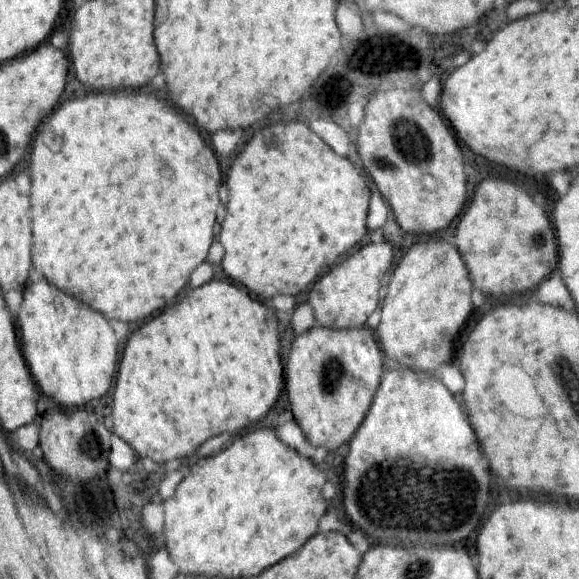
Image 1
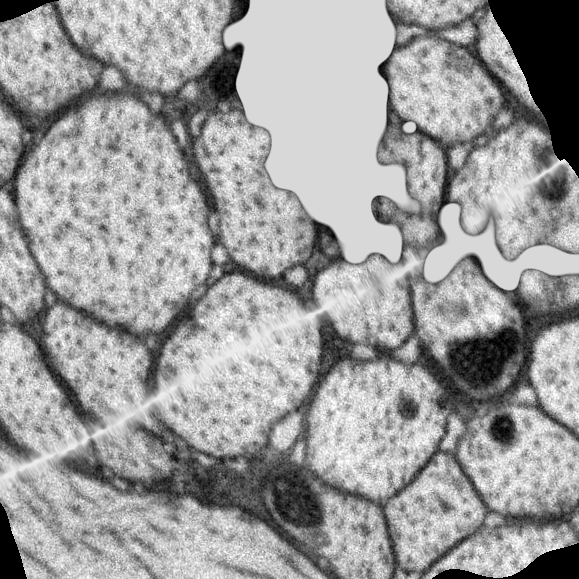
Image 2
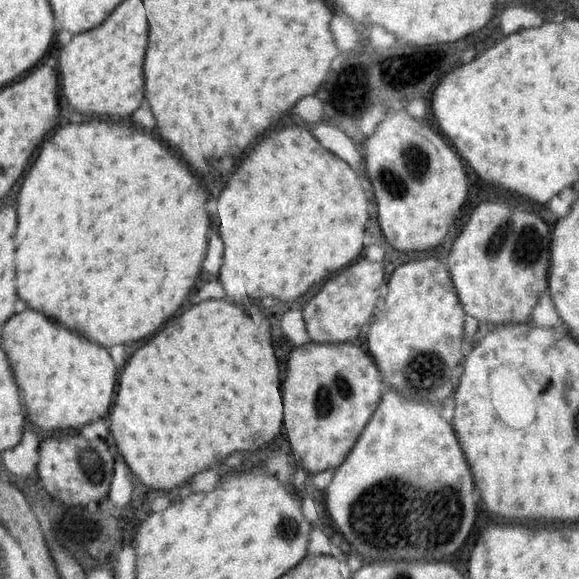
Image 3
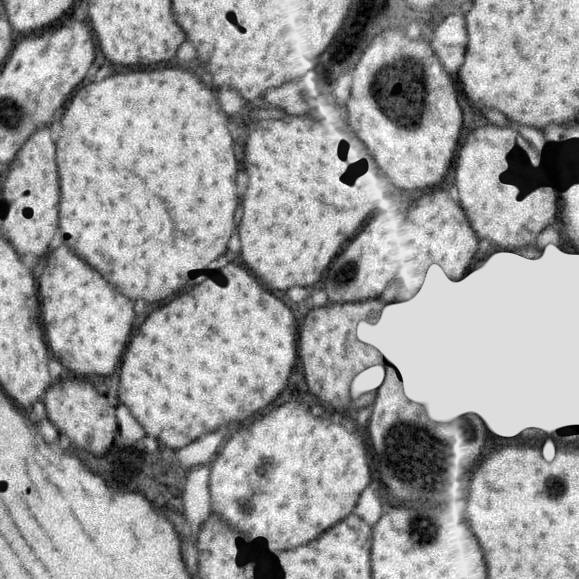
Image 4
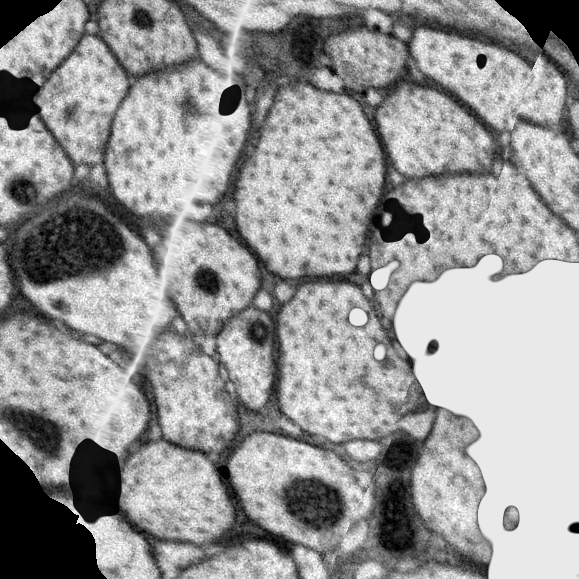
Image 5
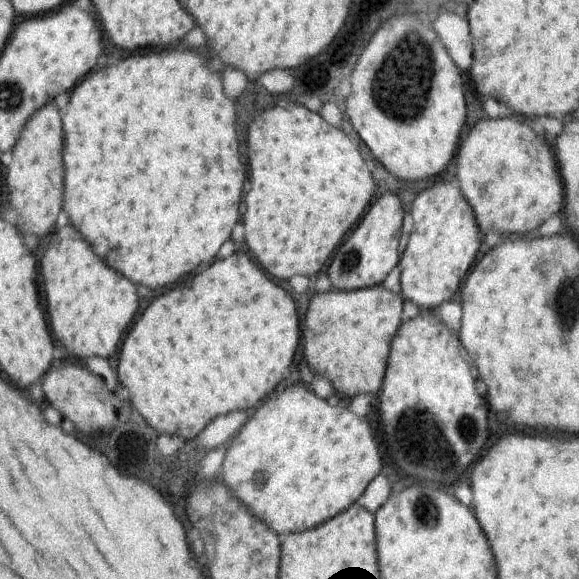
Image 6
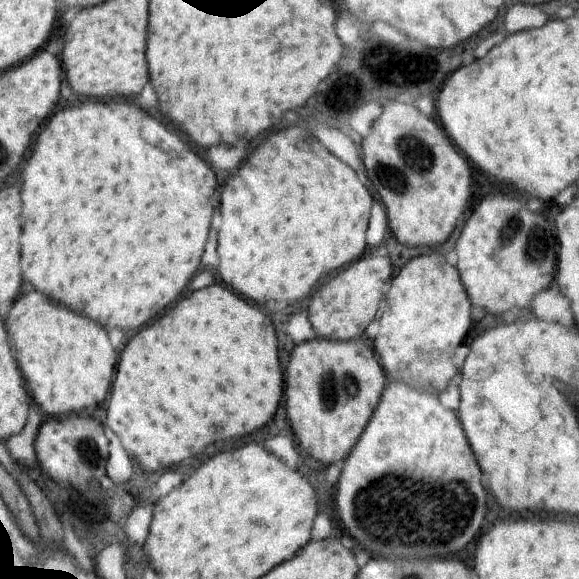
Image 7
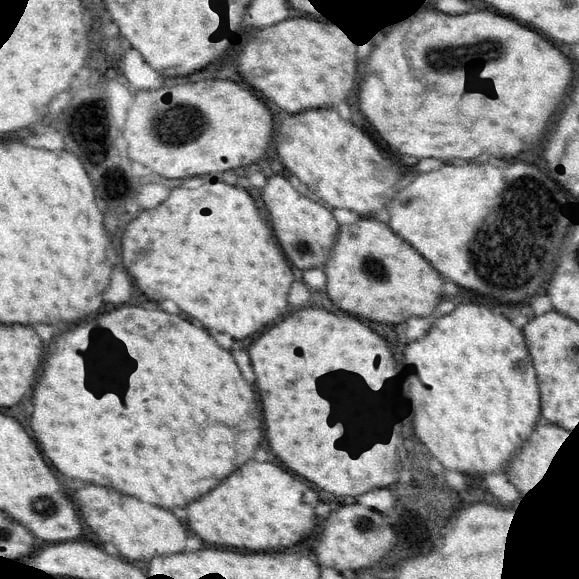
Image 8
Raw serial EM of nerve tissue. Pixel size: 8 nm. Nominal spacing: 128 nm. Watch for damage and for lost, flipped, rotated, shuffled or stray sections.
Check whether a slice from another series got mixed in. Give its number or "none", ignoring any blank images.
none

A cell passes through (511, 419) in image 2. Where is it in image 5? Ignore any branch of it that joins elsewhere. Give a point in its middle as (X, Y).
(0, 166)

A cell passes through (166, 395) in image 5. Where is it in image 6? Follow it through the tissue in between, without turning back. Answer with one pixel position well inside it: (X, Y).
(446, 237)

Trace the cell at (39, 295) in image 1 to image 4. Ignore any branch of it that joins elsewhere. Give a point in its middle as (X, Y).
(88, 321)

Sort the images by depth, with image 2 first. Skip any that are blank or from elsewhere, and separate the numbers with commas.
2, 6, 4, 5, 8, 1, 7, 3

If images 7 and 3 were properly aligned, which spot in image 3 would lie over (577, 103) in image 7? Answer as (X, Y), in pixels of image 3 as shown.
(573, 95)

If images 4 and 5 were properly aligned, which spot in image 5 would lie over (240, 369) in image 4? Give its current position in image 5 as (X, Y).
(280, 203)

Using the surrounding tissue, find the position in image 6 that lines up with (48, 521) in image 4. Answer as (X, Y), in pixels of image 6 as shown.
(46, 516)

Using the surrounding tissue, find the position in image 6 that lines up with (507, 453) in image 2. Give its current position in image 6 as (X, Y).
(426, 523)

